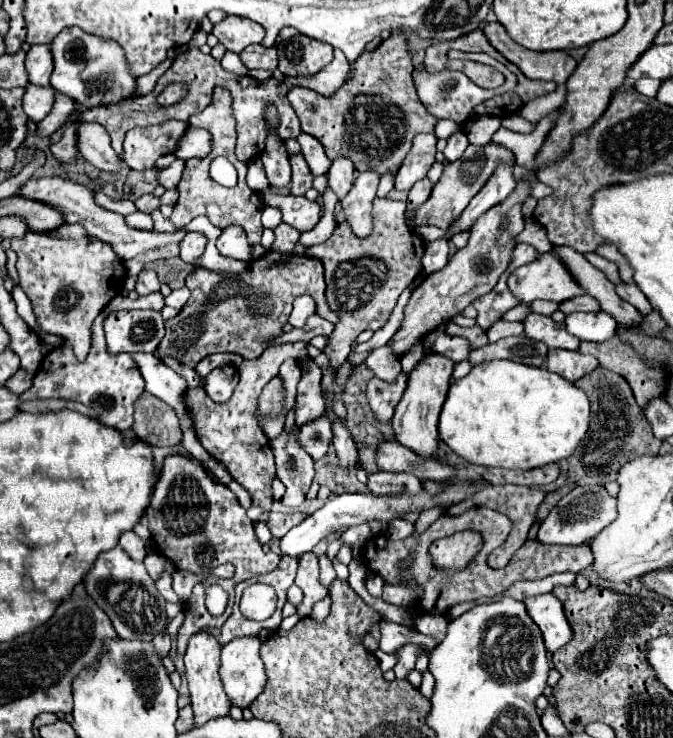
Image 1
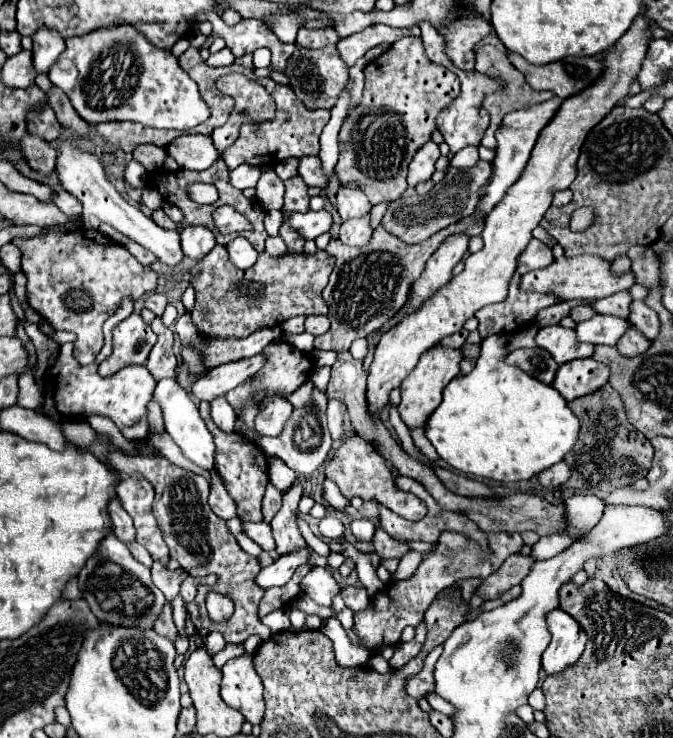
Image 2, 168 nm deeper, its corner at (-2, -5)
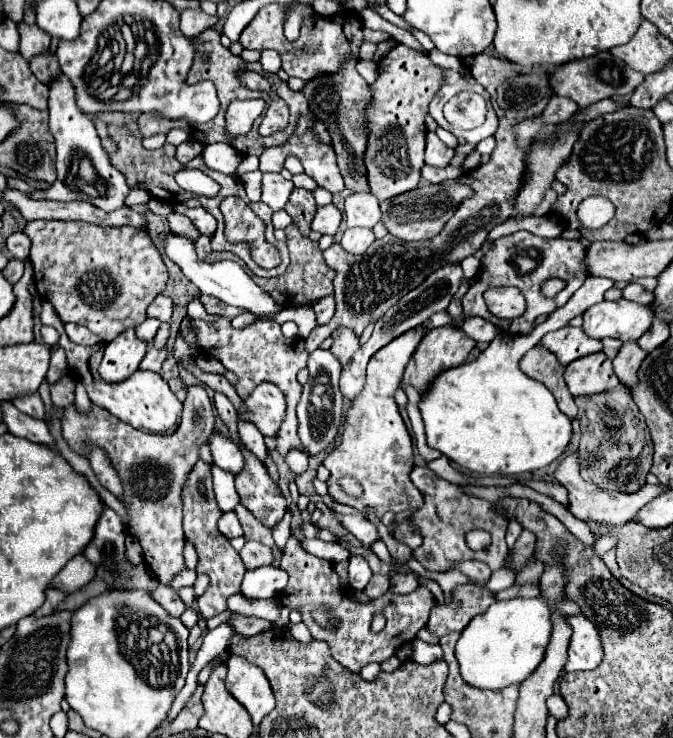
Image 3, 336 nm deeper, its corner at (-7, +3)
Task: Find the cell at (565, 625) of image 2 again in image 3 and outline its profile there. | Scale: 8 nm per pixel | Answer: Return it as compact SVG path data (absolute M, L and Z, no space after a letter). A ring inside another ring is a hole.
M575 614L575 616L567 616L567 624L573 628L573 636L567 650L569 658L563 670L575 672L575 670L597 668L603 652L601 652L599 632L593 626L593 622L589 622L583 614Z

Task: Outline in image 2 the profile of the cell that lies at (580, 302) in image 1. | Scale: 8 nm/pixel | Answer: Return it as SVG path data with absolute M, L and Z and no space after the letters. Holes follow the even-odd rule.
M624 290L624 292L616 292L608 298L600 298L592 306L598 310L598 314L612 314L612 316L628 318L630 304L632 304L632 296L628 290Z

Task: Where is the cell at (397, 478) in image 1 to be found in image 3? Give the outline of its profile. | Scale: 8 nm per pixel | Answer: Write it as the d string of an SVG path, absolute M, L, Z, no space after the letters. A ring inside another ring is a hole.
M413 468L409 476L411 476L413 484L425 496L425 506L409 516L409 522L423 536L423 544L419 550L413 552L413 556L419 562L425 562L425 556L431 554L431 564L423 564L423 566L429 570L435 570L435 572L447 572L449 566L459 560L479 560L479 562L485 562L491 570L499 570L503 566L503 560L509 554L509 548L505 544L505 532L507 532L509 522L495 512L493 504L487 500L469 496L469 494L463 494L455 484L439 478L429 468ZM477 528L487 530L491 534L491 544L479 552L471 550L465 542L465 534L469 530L477 530Z

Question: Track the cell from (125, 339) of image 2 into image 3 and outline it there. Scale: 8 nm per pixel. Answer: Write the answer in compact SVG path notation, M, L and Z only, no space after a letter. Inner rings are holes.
M127 328L125 332L121 332L121 336L107 344L105 356L99 366L99 374L107 382L125 380L125 376L131 376L131 372L139 368L147 348L149 342L141 340L135 328Z

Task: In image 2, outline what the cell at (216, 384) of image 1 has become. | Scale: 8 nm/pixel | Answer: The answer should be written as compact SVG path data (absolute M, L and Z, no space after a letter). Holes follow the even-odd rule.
M216 398L210 406L212 406L212 420L214 420L214 424L222 432L232 434L234 432L234 422L236 422L234 408L226 402L226 398Z

